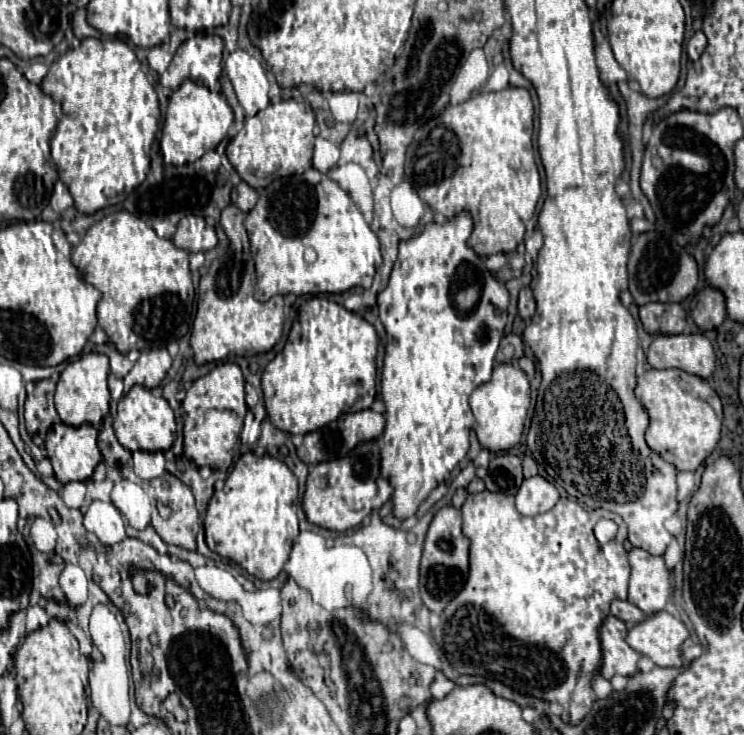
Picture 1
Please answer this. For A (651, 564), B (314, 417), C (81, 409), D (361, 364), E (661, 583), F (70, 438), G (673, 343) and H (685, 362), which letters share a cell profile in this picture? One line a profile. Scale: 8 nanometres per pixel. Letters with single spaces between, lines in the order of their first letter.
A E
B D
C
F
G H

